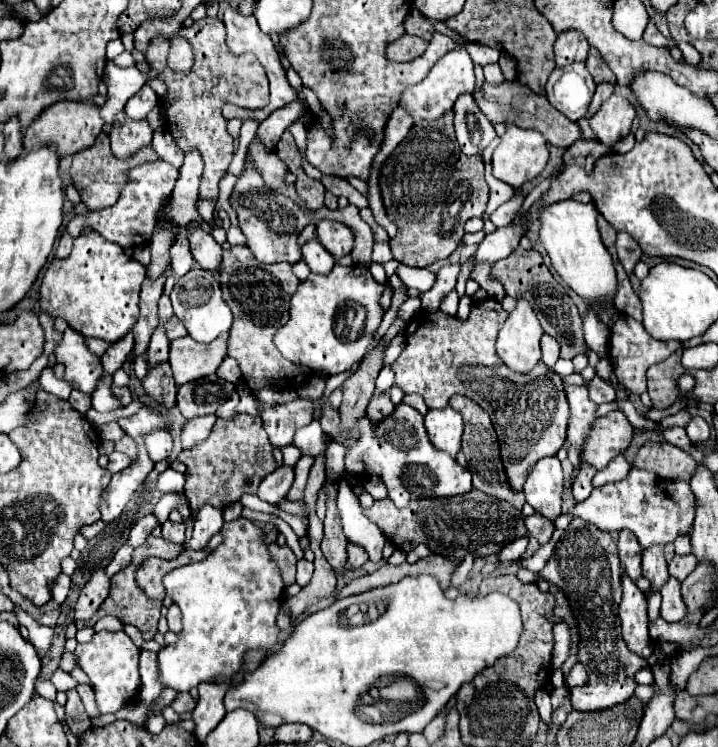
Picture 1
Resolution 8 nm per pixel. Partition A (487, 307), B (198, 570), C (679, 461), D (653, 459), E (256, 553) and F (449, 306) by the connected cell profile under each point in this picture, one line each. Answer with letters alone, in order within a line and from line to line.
A
B E
C D
F

